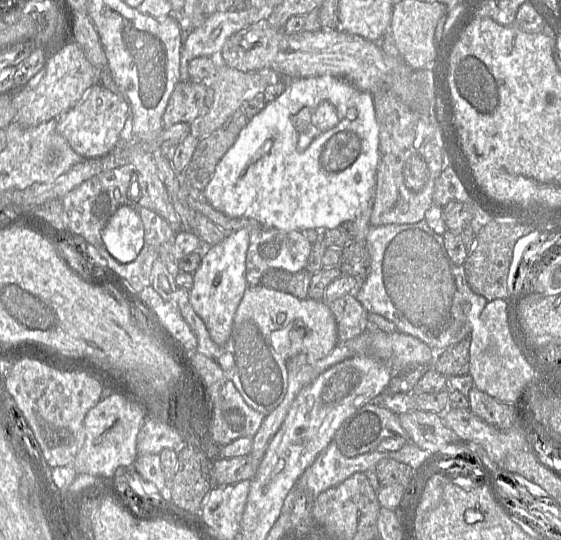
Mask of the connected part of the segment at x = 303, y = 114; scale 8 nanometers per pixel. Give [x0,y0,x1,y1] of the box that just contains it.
[203,76,379,231]

